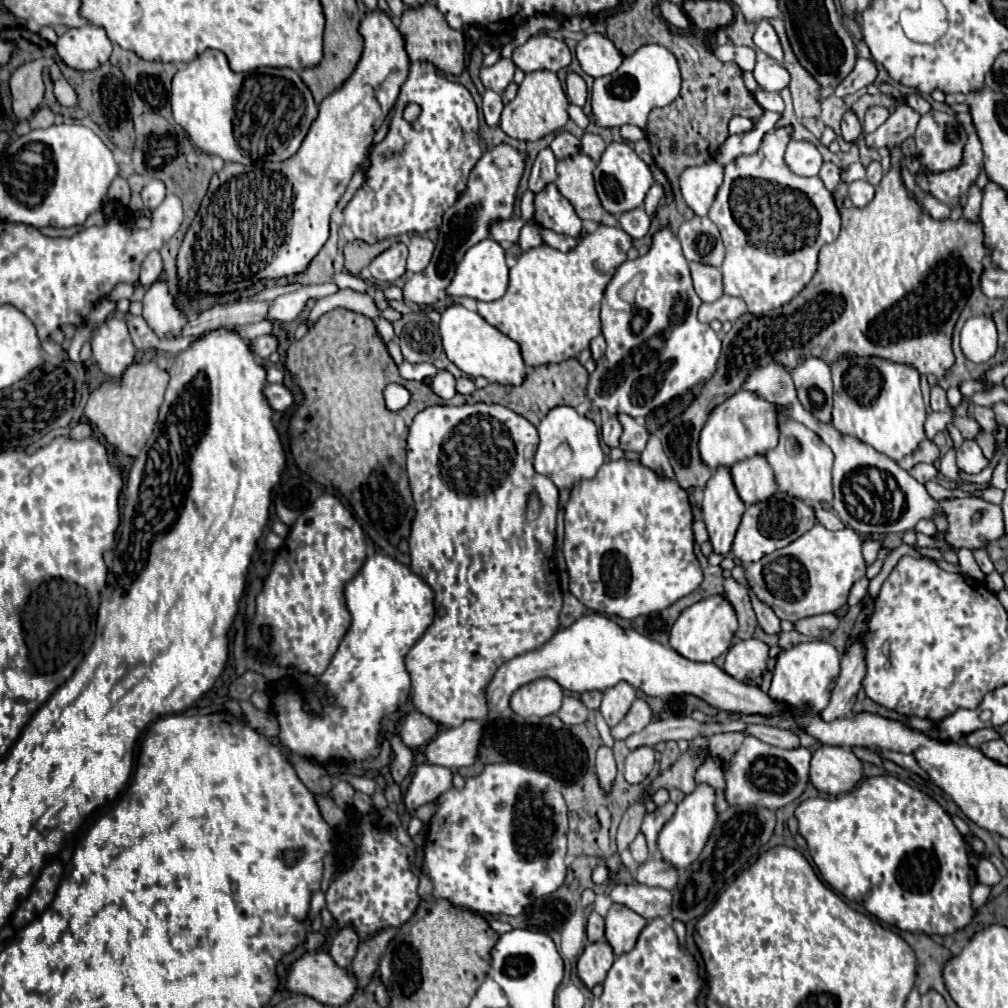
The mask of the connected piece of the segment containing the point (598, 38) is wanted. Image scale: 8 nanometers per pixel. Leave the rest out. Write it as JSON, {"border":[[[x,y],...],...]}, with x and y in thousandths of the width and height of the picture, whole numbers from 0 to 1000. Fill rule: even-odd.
{"border":[[[583,34],[575,40],[571,46],[571,58],[577,69],[587,77],[607,73],[619,60],[611,46],[597,34]]]}

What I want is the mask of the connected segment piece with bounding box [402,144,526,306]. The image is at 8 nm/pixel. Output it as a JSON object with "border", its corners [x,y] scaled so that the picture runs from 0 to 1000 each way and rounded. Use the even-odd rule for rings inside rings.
{"border":[[[494,143],[490,147],[482,147],[472,165],[466,171],[462,188],[454,194],[454,198],[440,210],[437,234],[433,240],[433,248],[429,260],[423,268],[409,272],[401,282],[401,296],[409,298],[415,304],[431,302],[437,290],[442,288],[446,282],[456,256],[462,252],[464,246],[474,242],[476,238],[486,234],[486,224],[494,218],[504,218],[510,210],[512,188],[522,165],[522,151],[508,147],[506,143]]]}

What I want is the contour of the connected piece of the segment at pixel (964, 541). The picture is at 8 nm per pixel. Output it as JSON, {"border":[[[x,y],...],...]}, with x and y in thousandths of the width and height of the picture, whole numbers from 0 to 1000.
{"border":[[[937,494],[933,500],[937,502],[937,508],[940,512],[940,528],[937,530],[937,534],[944,544],[976,544],[980,538],[990,536],[996,530],[994,504],[988,500],[976,498],[974,494]]]}

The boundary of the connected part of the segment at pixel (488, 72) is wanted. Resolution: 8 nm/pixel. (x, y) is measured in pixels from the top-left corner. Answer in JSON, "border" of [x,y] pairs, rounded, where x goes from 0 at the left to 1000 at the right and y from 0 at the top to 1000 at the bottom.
{"border":[[[496,58],[490,65],[476,67],[476,79],[478,79],[480,87],[498,93],[502,89],[502,85],[508,81],[510,69],[512,69],[512,65],[508,60]]]}

